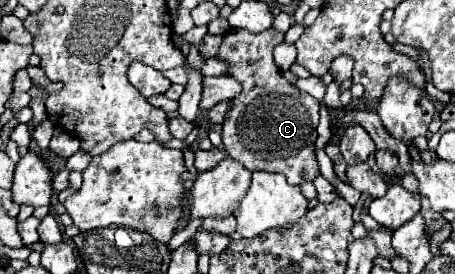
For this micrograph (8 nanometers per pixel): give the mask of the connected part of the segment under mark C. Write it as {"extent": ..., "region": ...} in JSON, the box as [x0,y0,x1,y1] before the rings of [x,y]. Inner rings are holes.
{"extent":[216,27,320,185],"region":[[[274,27],[262,33],[230,29],[224,35],[216,57],[228,65],[228,75],[242,85],[242,91],[230,99],[230,111],[222,123],[222,143],[226,153],[250,171],[282,173],[292,185],[300,185],[320,175],[314,155],[320,101],[282,77],[272,57],[274,47],[282,41],[284,33]]]}

